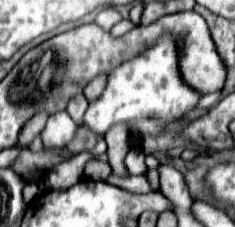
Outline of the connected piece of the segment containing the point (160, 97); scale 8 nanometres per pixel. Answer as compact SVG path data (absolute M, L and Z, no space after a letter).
M161 36L157 44L137 60L125 62L111 72L103 96L91 102L85 112L85 126L97 134L105 134L113 124L129 122L133 136L155 136L165 124L193 110L199 98L201 96L181 80L175 42L171 36Z

